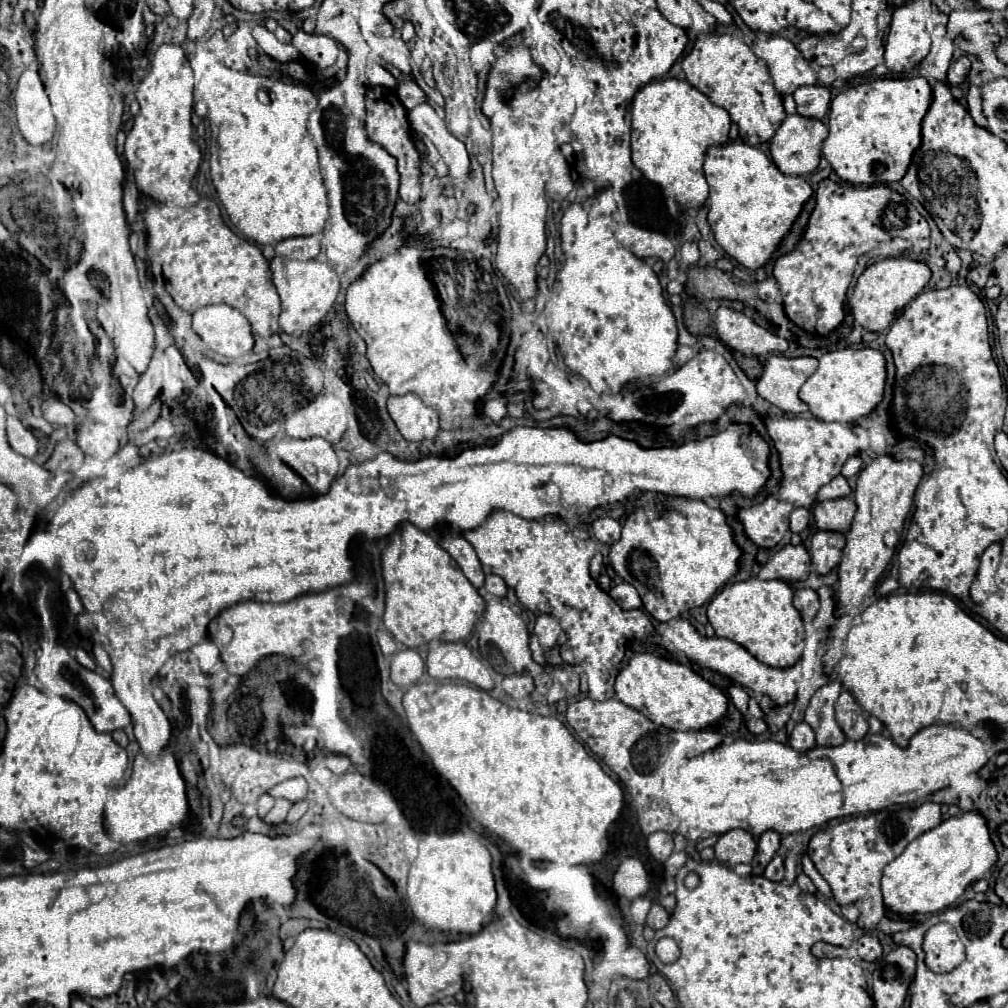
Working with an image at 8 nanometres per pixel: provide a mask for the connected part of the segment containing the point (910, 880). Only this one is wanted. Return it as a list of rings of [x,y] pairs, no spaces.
[[[977,811],[949,817],[915,837],[905,851],[883,869],[881,893],[887,909],[901,915],[937,913],[953,905],[975,879],[995,863],[997,851],[989,837],[985,819]]]

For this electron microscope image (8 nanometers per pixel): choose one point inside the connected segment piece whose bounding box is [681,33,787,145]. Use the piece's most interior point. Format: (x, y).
(722, 67)

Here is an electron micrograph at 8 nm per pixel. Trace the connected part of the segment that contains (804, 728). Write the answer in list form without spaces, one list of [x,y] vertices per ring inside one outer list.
[[[799,721],[795,725],[795,729],[789,735],[789,745],[797,751],[807,751],[815,745],[815,733],[811,731],[811,727],[805,721]]]

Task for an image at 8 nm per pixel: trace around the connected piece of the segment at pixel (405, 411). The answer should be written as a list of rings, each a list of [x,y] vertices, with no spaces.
[[[415,393],[391,395],[387,401],[387,411],[407,441],[433,439],[439,431],[437,411],[427,407]]]

